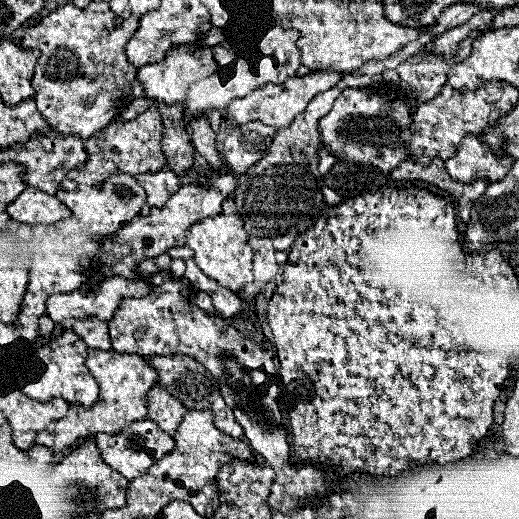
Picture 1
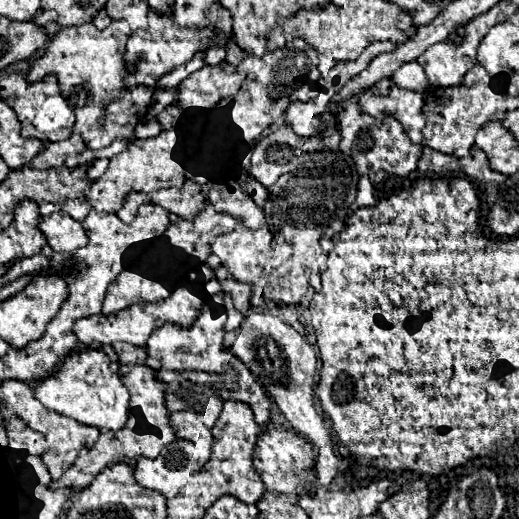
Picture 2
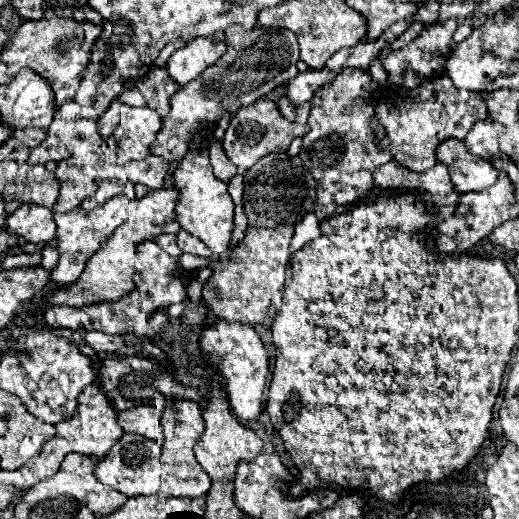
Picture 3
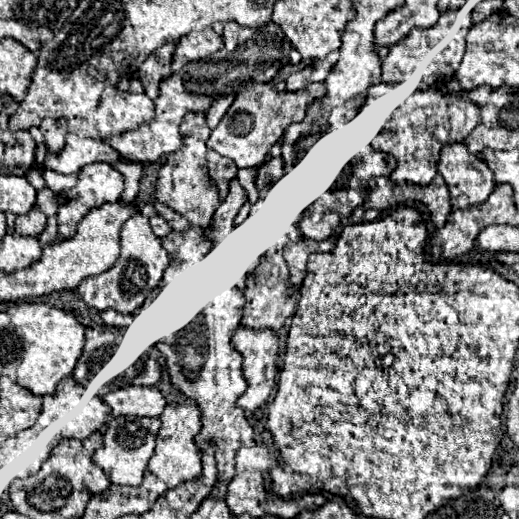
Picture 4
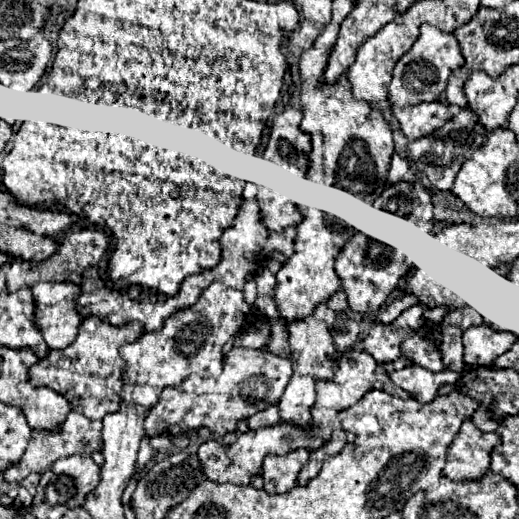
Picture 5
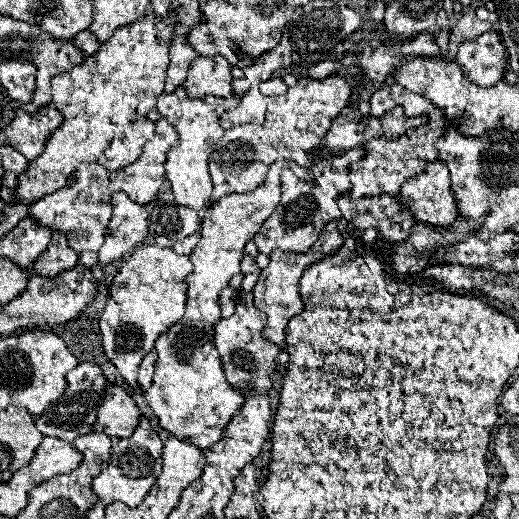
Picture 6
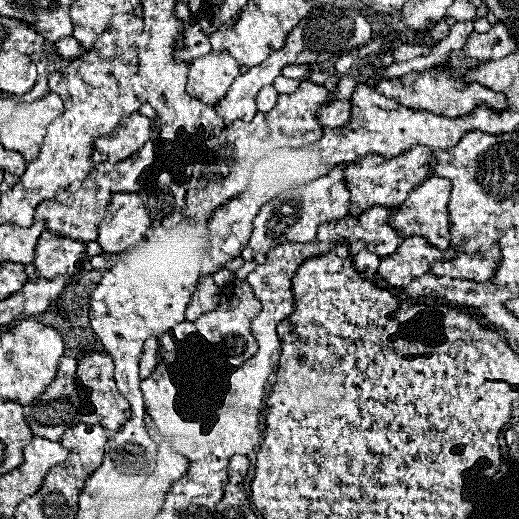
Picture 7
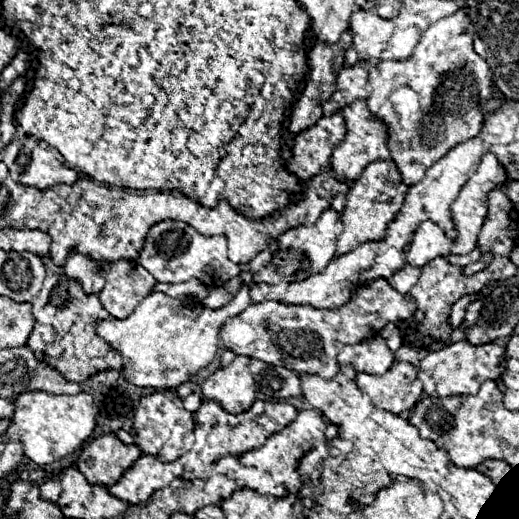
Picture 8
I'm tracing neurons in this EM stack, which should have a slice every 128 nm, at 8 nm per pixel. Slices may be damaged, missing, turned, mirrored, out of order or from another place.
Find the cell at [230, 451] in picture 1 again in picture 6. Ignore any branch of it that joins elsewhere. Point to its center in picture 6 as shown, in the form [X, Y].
[183, 463]

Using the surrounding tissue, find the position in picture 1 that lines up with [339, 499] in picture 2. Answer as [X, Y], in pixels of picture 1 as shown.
[290, 511]

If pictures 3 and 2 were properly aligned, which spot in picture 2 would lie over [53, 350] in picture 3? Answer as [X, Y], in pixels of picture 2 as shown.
[87, 362]

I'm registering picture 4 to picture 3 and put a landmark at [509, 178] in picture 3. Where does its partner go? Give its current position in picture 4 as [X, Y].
[513, 180]

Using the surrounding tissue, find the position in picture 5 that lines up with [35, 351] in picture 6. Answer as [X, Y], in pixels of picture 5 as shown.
[503, 199]

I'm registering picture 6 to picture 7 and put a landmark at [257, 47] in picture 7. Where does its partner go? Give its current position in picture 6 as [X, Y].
[253, 39]

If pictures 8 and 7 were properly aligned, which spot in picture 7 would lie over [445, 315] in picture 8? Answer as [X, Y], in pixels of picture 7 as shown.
[304, 70]

